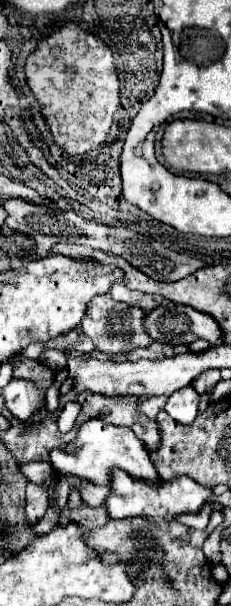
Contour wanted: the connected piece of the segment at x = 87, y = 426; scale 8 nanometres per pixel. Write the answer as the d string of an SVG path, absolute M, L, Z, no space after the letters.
M88 420L78 428L78 436L72 444L66 446L66 450L52 450L50 452L50 462L54 470L62 476L74 474L84 480L90 480L92 484L102 484L106 486L110 480L110 470L112 468L122 468L130 476L138 476L148 482L158 482L158 472L154 470L148 450L142 444L142 440L136 438L136 434L130 428L124 426L114 426L106 424L102 420Z

